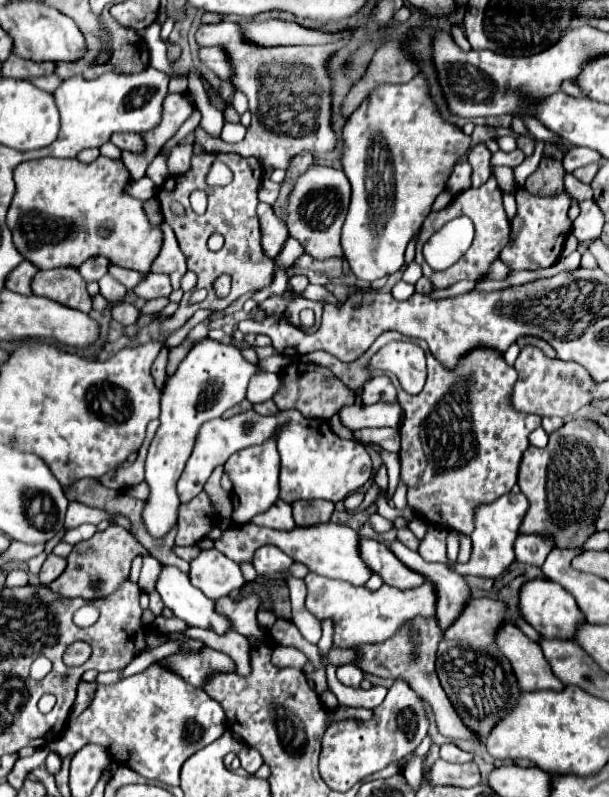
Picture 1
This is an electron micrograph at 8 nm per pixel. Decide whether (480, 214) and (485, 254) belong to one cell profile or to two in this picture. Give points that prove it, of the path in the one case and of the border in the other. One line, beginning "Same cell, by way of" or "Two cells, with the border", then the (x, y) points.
Same cell, by way of (481, 234)

